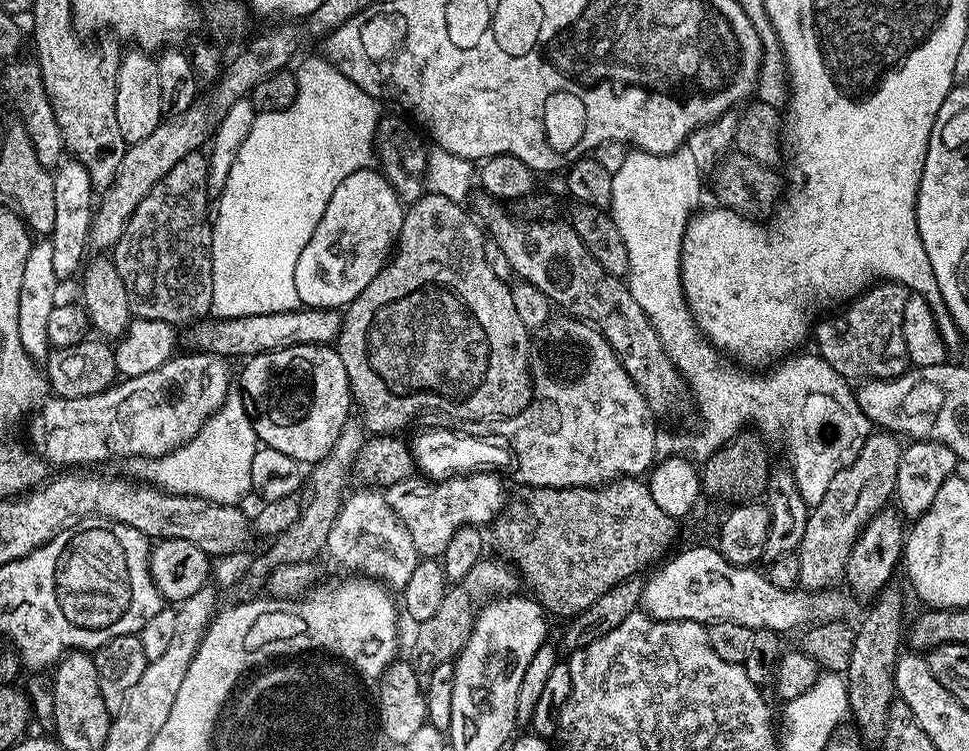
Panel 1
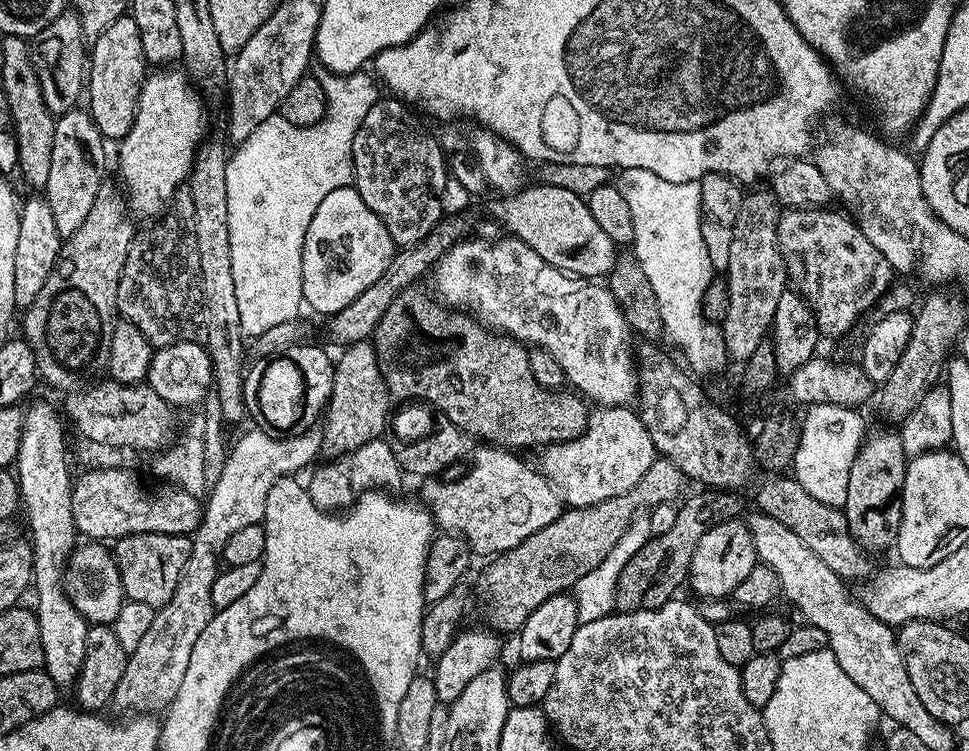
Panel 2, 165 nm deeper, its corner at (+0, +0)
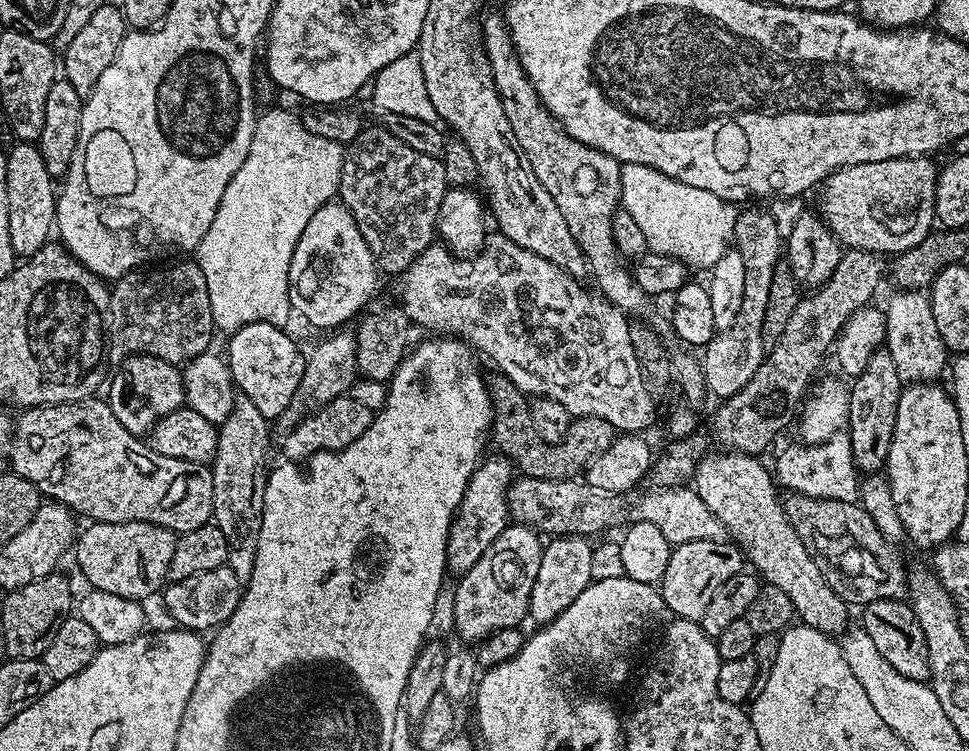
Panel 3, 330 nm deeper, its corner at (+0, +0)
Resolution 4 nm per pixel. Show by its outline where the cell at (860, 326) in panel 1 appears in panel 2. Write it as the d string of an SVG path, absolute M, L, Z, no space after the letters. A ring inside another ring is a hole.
M784 208L777 223L777 246L787 272L787 283L808 301L816 324L825 337L842 335L867 308L875 309L894 283L890 262L886 262L877 247L862 234L856 221L843 211L828 211L819 208Z

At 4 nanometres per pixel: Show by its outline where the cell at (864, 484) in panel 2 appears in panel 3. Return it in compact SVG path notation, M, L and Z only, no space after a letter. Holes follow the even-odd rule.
M884 346L870 357L864 369L851 381L846 431L852 447L852 460L861 473L876 474L887 465L901 391L902 381L898 378L898 370L894 370L894 358Z

